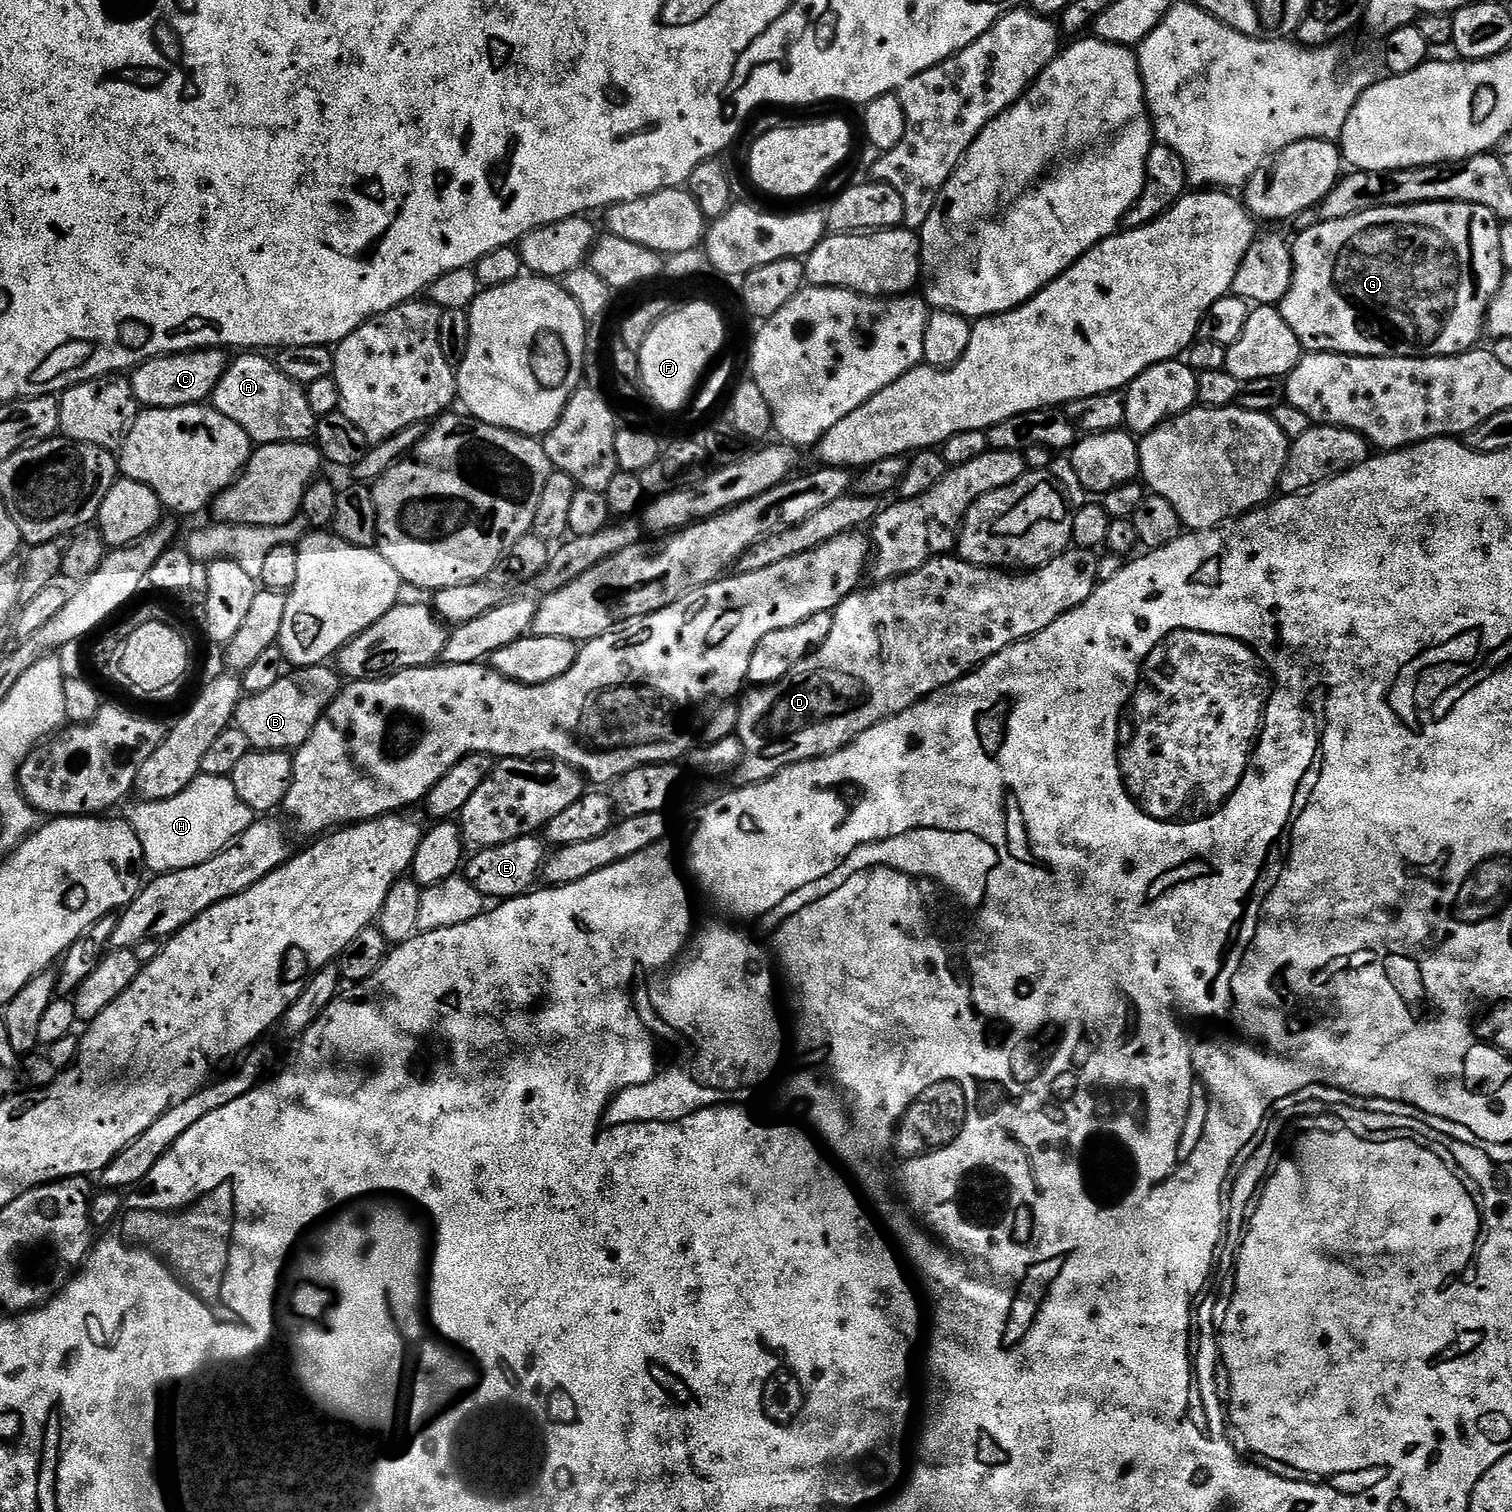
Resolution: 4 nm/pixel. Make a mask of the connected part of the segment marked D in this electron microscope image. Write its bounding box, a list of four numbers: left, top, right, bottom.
[735,546,1098,786]

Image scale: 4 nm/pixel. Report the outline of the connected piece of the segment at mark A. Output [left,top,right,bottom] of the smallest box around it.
[211,354,318,445]

